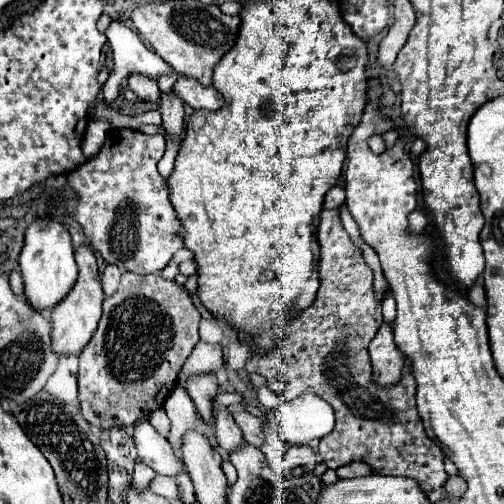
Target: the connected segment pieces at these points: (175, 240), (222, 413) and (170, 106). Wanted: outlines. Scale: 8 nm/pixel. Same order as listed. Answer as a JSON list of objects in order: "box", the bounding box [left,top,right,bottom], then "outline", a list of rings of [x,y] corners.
[{"box":[68,129,184,275],"outline":[[[112,129],[102,149],[84,165],[68,175],[70,187],[78,195],[78,207],[74,211],[76,221],[82,225],[92,247],[102,253],[106,263],[116,263],[126,271],[140,275],[162,271],[174,253],[184,247],[184,229],[170,203],[166,181],[160,177],[156,163],[162,159],[166,149],[162,135],[144,135],[134,129]]]},{"box":[214,407,244,453],"outline":[[[218,407],[214,419],[216,419],[216,439],[218,439],[218,445],[222,449],[226,449],[230,453],[230,451],[234,451],[236,447],[240,447],[244,443],[242,431],[234,423],[232,413],[228,411],[228,407]]]},{"box":[162,93,184,141],"outline":[[[162,93],[162,125],[164,133],[174,139],[182,141],[182,129],[184,129],[184,109],[182,109],[182,99],[176,93]]]}]

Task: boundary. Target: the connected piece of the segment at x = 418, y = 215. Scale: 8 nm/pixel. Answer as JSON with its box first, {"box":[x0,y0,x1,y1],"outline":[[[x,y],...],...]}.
{"box":[408,211,428,235],"outline":[[[414,211],[410,217],[408,217],[408,229],[412,235],[416,233],[422,233],[422,229],[426,227],[428,223],[428,217],[422,213],[422,211]]]}

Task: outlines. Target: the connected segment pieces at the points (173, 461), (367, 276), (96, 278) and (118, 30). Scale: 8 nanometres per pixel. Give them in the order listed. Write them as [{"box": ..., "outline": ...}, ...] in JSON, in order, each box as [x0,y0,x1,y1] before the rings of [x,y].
[{"box":[134,419,186,477],"outline":[[[146,419],[134,423],[134,445],[138,449],[138,459],[156,473],[176,477],[186,471],[184,463],[174,457],[166,437],[162,437]]]},{"box":[240,209,446,493],"outline":[[[336,209],[320,213],[318,243],[320,289],[314,303],[288,323],[284,339],[268,353],[256,349],[252,335],[242,337],[240,343],[248,347],[250,353],[244,369],[264,375],[268,387],[282,401],[314,393],[332,405],[336,427],[330,435],[320,439],[318,447],[328,469],[364,461],[378,475],[416,479],[426,493],[440,489],[446,481],[444,455],[424,433],[422,419],[416,411],[414,373],[408,369],[392,387],[380,387],[372,379],[368,343],[382,323],[382,311],[372,287],[372,269],[350,241]]]},{"box":[50,245,102,355],"outline":[[[80,245],[74,251],[76,263],[78,263],[78,279],[72,287],[72,291],[50,309],[50,321],[52,321],[52,349],[56,349],[56,355],[68,355],[68,353],[80,353],[82,347],[88,343],[88,339],[94,335],[96,325],[102,315],[102,285],[100,285],[100,273],[96,255],[90,247]]]},{"box":[104,21,176,105],"outline":[[[112,21],[106,29],[108,43],[114,53],[114,67],[104,83],[104,101],[110,105],[120,95],[122,79],[140,73],[150,79],[160,79],[162,75],[176,75],[172,67],[154,51],[146,49],[140,37],[128,29],[124,23]]]}]

